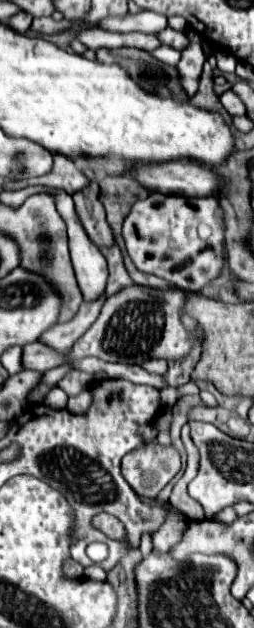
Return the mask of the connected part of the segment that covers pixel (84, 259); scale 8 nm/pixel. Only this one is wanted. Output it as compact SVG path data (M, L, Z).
M36 185L36 187L26 187L26 193L28 197L34 195L34 193L50 193L54 197L54 203L58 207L58 213L62 215L62 219L66 221L68 225L68 239L70 239L70 255L72 255L72 265L74 265L74 271L76 271L76 279L78 279L78 287L84 295L84 301L94 301L94 297L100 297L106 289L106 277L108 277L108 267L106 267L106 259L104 255L100 253L100 249L88 239L86 231L82 229L78 217L76 217L76 211L74 211L74 201L70 195L66 195L64 191L60 189L50 189L50 187L44 187L44 185Z

